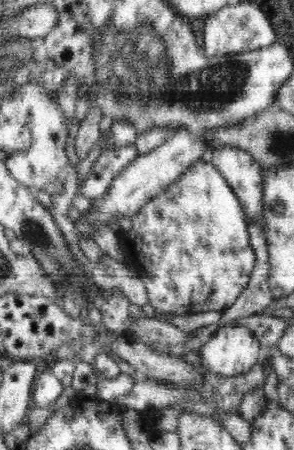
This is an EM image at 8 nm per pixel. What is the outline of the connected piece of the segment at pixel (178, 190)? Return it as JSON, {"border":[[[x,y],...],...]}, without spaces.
{"border":[[[176,129],[166,136],[162,145],[148,154],[138,155],[128,163],[112,181],[111,187],[92,202],[92,209],[75,224],[76,236],[91,241],[94,231],[109,227],[110,221],[117,216],[131,217],[131,229],[121,235],[123,261],[144,281],[150,305],[161,315],[225,311],[234,304],[241,290],[244,290],[255,263],[246,213],[222,173],[214,164],[204,161],[204,152],[206,143],[203,137],[195,136],[188,129]]]}

